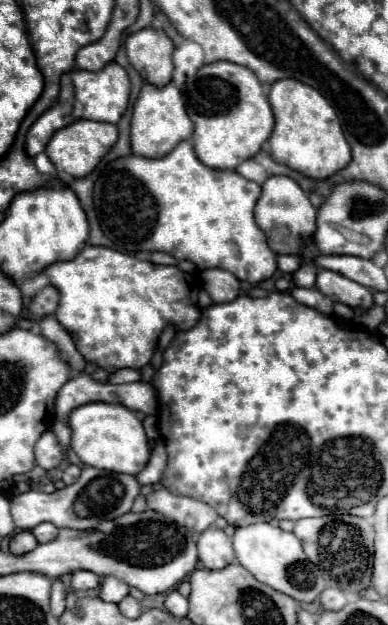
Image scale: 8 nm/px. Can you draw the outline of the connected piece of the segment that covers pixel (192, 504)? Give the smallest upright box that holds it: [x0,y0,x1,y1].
[147,488,217,532]

